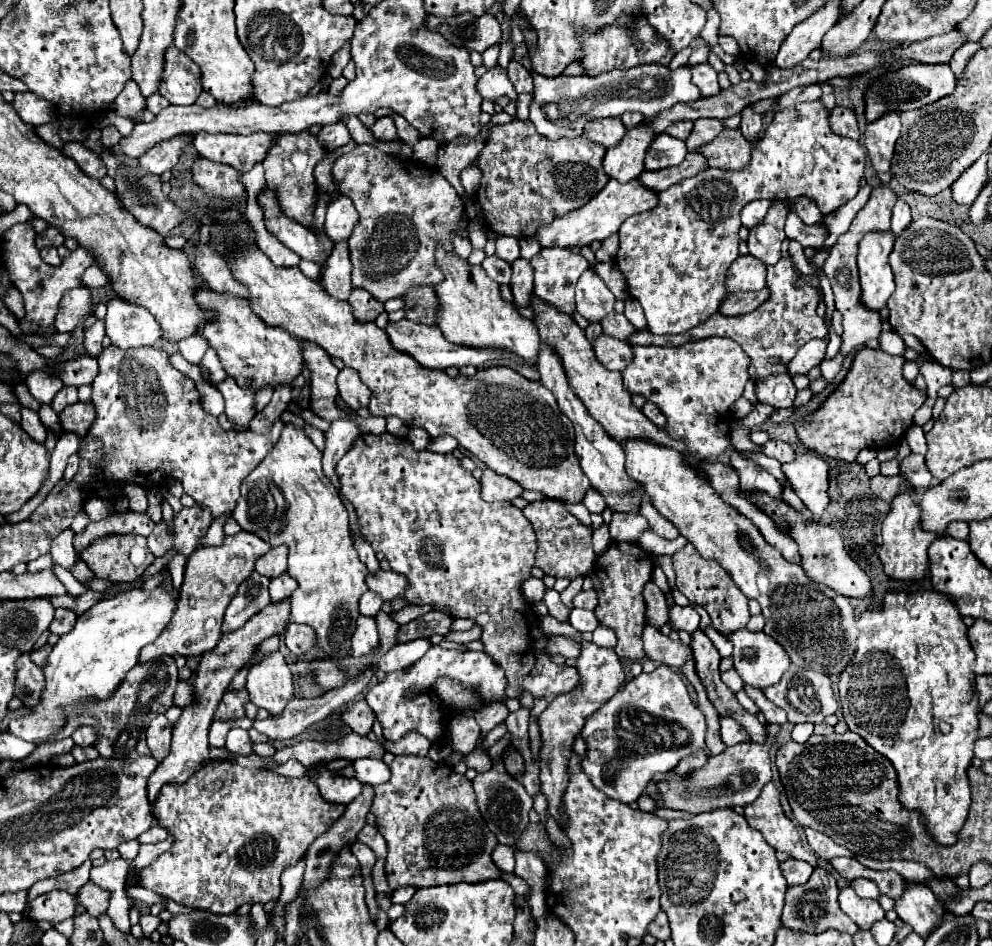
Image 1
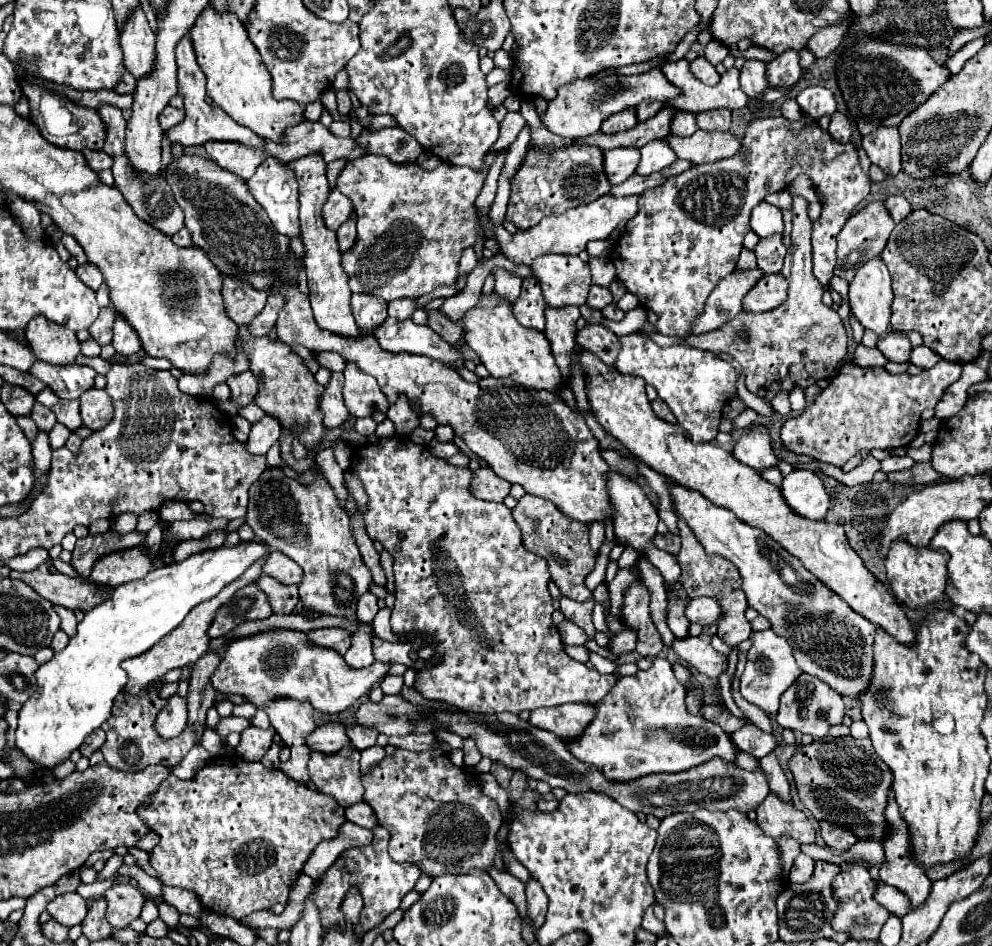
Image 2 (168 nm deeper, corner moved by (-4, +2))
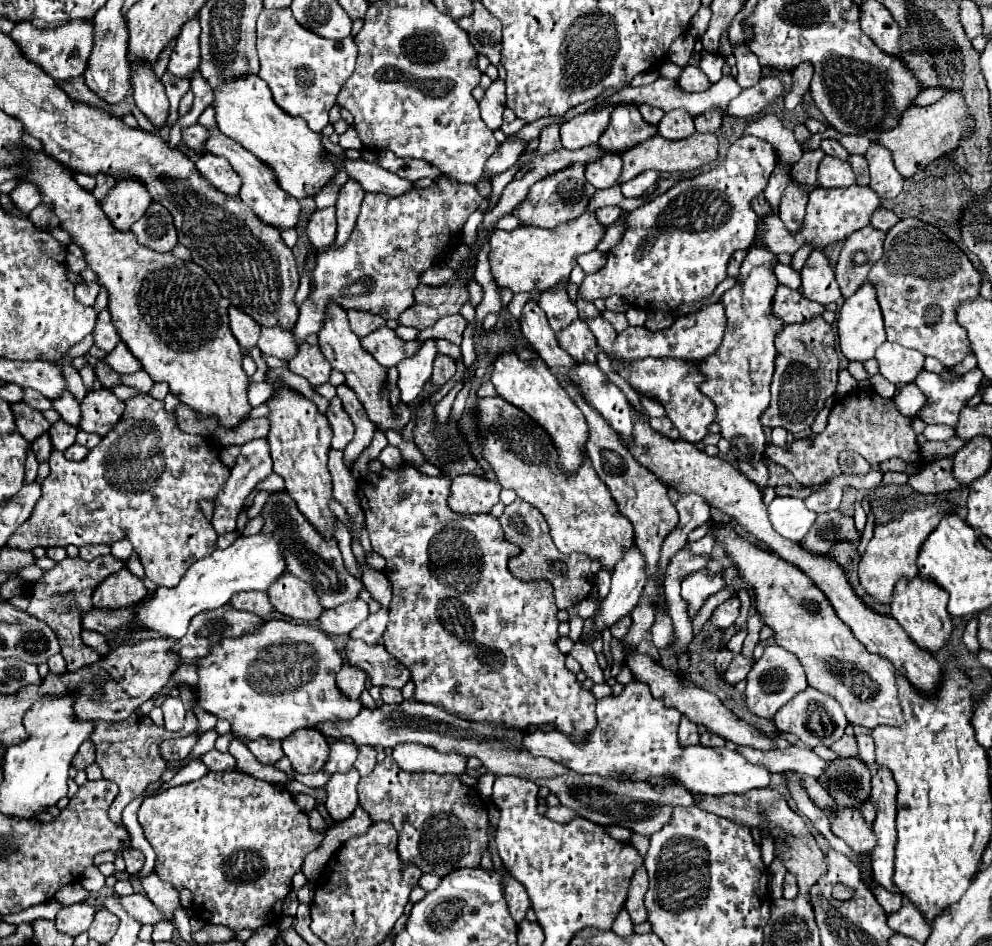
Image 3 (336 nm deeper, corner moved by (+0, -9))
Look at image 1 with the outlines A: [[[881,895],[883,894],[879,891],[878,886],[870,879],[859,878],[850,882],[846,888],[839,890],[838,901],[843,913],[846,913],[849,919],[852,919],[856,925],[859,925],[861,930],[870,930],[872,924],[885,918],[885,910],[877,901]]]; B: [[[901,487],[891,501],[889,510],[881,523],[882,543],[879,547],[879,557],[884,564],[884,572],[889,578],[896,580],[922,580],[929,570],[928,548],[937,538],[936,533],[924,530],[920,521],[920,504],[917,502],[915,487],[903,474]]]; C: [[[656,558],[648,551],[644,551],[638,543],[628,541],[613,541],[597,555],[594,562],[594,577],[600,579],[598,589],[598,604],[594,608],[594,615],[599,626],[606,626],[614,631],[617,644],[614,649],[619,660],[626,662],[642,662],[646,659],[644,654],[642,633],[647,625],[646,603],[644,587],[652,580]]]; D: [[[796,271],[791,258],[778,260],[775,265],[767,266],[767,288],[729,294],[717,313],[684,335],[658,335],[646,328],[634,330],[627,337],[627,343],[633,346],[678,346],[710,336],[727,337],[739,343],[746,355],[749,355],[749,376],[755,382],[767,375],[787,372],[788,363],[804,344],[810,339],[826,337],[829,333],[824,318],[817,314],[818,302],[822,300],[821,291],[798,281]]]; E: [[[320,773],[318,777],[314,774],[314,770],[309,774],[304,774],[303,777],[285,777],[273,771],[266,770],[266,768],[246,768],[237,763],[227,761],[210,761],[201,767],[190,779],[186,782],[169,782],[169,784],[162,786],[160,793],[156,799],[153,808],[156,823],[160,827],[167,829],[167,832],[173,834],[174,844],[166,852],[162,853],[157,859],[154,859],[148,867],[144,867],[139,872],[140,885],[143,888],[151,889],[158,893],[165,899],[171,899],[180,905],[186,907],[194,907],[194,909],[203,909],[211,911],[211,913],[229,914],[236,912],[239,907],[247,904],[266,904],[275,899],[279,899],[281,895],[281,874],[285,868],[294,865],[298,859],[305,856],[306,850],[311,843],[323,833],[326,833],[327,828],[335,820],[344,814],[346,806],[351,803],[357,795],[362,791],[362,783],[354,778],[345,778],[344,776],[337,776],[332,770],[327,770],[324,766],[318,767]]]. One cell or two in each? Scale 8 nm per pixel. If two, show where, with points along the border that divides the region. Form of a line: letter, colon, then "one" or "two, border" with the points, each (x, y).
A: two, border (848, 886), (860, 896), (876, 900)
B: one
C: one
D: two, border (768, 287), (768, 294), (765, 299), (754, 310), (737, 315), (717, 313)
E: two, border (309, 773), (309, 777), (325, 800), (341, 803), (345, 806)

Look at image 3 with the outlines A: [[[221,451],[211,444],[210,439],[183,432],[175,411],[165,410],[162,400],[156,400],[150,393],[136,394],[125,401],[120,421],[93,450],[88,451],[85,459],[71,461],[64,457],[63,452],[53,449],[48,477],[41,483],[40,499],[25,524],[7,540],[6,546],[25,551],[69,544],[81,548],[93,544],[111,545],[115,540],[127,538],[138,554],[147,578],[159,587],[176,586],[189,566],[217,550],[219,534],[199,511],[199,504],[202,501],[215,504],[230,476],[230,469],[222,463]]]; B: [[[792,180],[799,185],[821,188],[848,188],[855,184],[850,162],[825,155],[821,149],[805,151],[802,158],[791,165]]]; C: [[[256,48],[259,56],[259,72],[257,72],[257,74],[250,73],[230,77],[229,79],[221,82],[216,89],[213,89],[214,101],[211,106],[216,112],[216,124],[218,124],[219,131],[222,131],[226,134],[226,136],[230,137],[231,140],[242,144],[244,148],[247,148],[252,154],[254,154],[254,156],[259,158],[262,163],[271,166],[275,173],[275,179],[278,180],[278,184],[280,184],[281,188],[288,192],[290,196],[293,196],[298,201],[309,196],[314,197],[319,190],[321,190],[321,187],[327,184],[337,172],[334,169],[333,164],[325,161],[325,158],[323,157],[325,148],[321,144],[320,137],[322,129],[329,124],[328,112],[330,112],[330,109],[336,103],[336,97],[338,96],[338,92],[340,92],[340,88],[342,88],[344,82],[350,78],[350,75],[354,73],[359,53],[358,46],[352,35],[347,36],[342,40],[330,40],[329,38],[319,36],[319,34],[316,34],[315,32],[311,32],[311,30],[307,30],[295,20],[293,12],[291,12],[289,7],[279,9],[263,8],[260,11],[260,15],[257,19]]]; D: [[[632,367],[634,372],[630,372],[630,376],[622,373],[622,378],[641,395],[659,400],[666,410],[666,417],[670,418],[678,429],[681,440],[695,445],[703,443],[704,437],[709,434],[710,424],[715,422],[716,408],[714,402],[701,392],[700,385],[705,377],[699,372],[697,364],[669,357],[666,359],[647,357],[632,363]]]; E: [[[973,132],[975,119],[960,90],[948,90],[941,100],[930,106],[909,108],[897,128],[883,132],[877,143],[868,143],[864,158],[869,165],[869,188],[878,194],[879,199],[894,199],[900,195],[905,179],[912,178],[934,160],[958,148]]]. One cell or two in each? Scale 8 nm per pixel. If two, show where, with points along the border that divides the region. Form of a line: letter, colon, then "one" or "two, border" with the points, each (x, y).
A: one
B: two, border (825, 155), (820, 160), (816, 170), (817, 186)
C: two, border (256, 75), (267, 85), (273, 101), (283, 111), (299, 115), (311, 129), (320, 133)
D: one
E: two, border (876, 143), (879, 143), (888, 150), (892, 156), (895, 169), (904, 179)

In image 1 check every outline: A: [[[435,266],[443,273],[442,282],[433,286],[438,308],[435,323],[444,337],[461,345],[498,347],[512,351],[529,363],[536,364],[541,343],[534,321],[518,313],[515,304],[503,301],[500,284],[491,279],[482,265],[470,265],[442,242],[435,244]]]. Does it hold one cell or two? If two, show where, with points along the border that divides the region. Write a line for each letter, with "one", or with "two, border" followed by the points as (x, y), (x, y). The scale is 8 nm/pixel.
A: one

